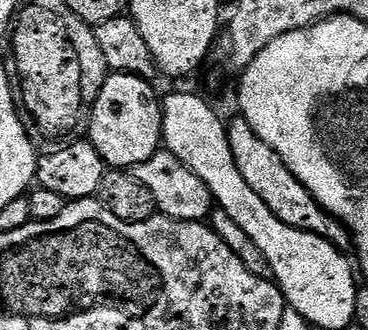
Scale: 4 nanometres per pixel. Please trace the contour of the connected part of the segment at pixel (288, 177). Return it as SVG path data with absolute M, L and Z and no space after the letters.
M241 115L235 117L234 122L232 120L229 122L226 134L232 147L232 155L236 159L236 167L240 167L240 175L244 175L248 187L252 187L252 191L256 191L256 195L260 195L260 199L268 203L268 211L272 211L276 219L288 223L288 227L315 233L328 239L338 249L349 250L352 245L350 230L341 221L337 221L331 213L319 207L308 187L304 187L304 183L300 183L300 179L296 179L292 171L288 171L284 159L280 159L280 155L276 155L276 151L272 151L268 143L258 138L256 131L252 131L245 117Z

